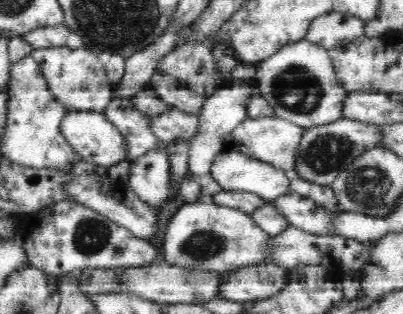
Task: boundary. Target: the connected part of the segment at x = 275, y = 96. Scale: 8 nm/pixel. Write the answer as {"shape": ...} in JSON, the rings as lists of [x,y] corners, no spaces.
{"shape":[[[307,39],[298,43],[283,47],[279,53],[275,53],[274,57],[259,65],[256,69],[256,77],[254,78],[255,86],[270,106],[273,106],[277,117],[295,123],[307,129],[317,129],[317,127],[325,127],[325,125],[333,125],[337,121],[343,121],[345,117],[345,106],[347,106],[350,93],[344,89],[335,75],[332,68],[330,57],[327,49],[315,45]]]}

